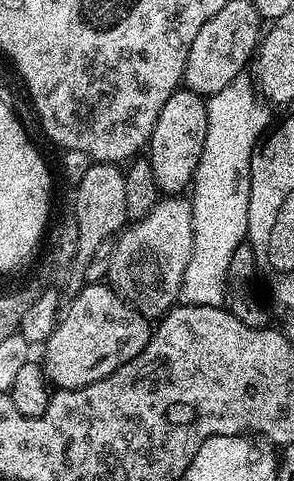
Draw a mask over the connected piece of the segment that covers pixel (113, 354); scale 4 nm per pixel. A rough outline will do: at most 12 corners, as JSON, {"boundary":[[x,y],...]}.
{"boundary":[[109,284],[72,295],[43,343],[45,376],[81,390],[149,343]]}

